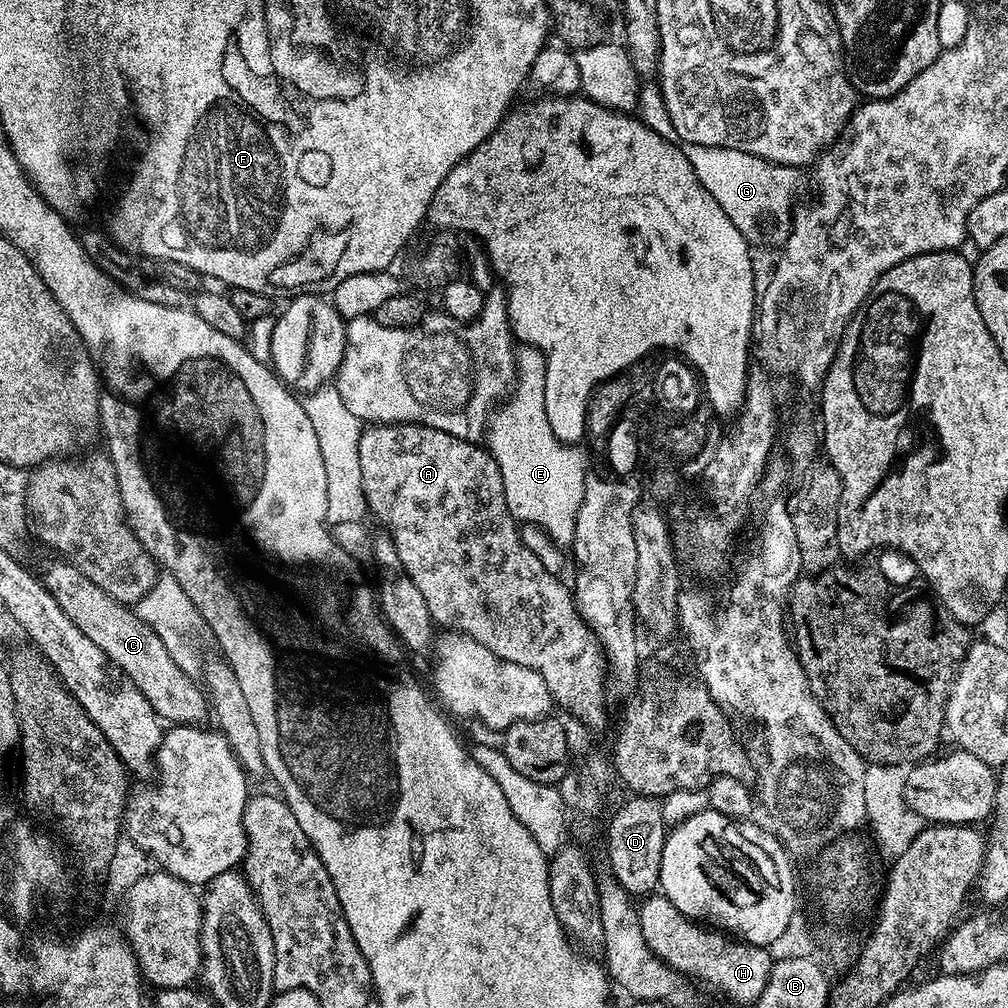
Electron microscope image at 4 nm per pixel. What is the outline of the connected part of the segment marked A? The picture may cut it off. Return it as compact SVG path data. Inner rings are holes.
M373 424L365 427L358 446L358 457L362 468L362 487L365 490L371 511L384 512L387 531L398 550L398 558L402 558L402 566L406 566L406 574L418 586L422 598L426 598L426 606L430 610L433 621L441 624L441 629L462 632L474 638L486 650L490 650L499 660L514 662L518 666L532 668L546 682L553 701L564 708L569 708L578 719L592 728L600 728L604 724L604 698L606 699L606 661L604 647L592 632L590 626L579 616L569 585L563 584L526 545L520 541L516 533L517 520L512 517L506 506L506 494L502 486L502 474L498 462L487 447L479 443L454 438L454 434L446 434L446 430L434 430L425 424Z

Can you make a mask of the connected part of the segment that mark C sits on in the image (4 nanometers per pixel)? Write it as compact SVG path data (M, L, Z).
M66 560L52 562L42 574L47 589L55 598L62 612L75 626L138 686L156 715L174 726L182 724L203 725L208 718L208 698L196 686L196 680L182 671L171 658L170 652L158 637L155 628L149 626L129 605L118 603L97 583L90 581L77 567Z

